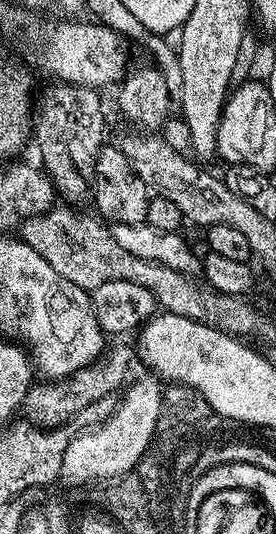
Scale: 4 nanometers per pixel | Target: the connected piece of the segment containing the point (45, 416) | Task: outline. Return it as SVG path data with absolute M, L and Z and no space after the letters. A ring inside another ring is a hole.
M130 345L115 346L112 350L110 347L99 361L90 362L85 368L70 374L67 378L36 381L25 396L21 407L22 413L27 413L28 415L24 415L33 420L36 426L64 426L69 420L73 420L73 416L77 416L77 412L81 412L81 408L89 408L89 404L97 404L97 400L112 397L116 393L114 390L124 389L128 381L127 373L131 370L131 358L133 360Z

